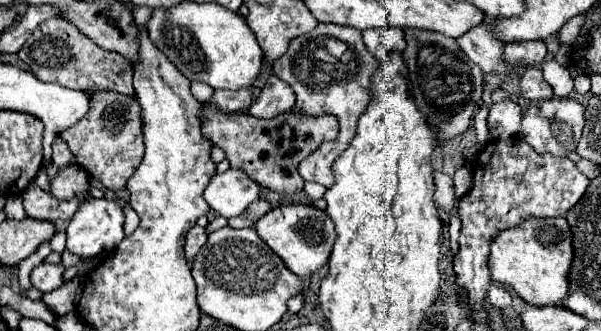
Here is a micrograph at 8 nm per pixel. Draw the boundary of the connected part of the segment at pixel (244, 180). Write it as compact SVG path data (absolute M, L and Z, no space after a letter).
M228 169L224 173L216 173L204 189L204 199L208 207L230 219L240 215L252 201L258 199L260 187L242 171Z

